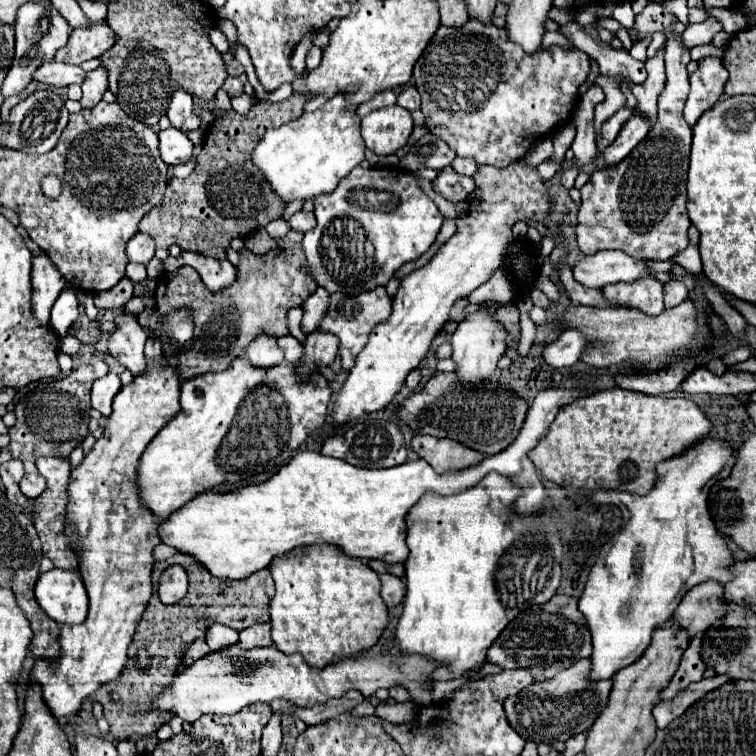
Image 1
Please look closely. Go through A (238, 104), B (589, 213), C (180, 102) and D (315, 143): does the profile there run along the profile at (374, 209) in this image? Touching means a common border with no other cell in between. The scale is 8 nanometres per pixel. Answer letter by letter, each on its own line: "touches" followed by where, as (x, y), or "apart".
A: apart
B: apart
C: apart
D: touches (337, 184)

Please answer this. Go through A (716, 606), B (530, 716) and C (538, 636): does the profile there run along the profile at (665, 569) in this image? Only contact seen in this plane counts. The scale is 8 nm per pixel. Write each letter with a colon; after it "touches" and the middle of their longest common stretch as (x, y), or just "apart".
A: touches (692, 588)
B: touches (590, 671)
C: touches (587, 626)

